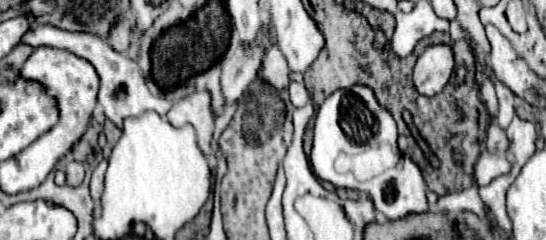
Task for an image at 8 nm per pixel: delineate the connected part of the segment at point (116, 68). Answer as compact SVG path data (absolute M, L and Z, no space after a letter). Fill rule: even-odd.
M41 24L41 26L35 26L33 30L29 30L29 32L25 34L23 44L29 44L29 46L33 46L33 48L39 48L39 46L63 48L63 50L69 50L69 52L73 52L73 54L89 60L89 62L95 66L95 70L97 70L97 74L99 74L99 78L101 78L99 104L103 106L105 116L107 116L117 128L123 126L123 120L125 120L125 118L141 116L141 114L147 112L147 110L155 110L155 112L159 112L159 114L163 116L165 110L169 110L169 106L171 106L169 100L155 98L155 96L149 92L139 64L137 64L135 60L131 60L127 54L115 52L105 38L93 38L93 34L77 34L77 32L67 32L67 30L55 28L55 26L51 26L51 24Z

